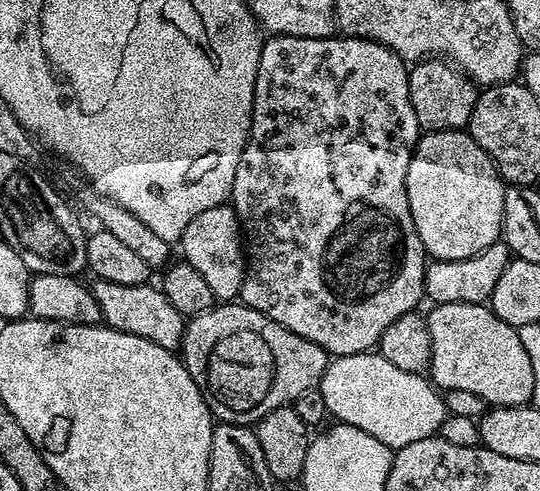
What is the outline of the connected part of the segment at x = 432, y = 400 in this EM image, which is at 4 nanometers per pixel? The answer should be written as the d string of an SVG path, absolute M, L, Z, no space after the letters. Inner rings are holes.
M379 352L333 357L324 369L318 389L322 392L322 400L326 400L329 415L337 423L370 432L374 440L382 440L382 444L386 444L393 452L402 449L406 444L414 444L414 440L433 437L446 417L441 391L424 374L402 372L402 368L390 364L390 360L383 358Z

